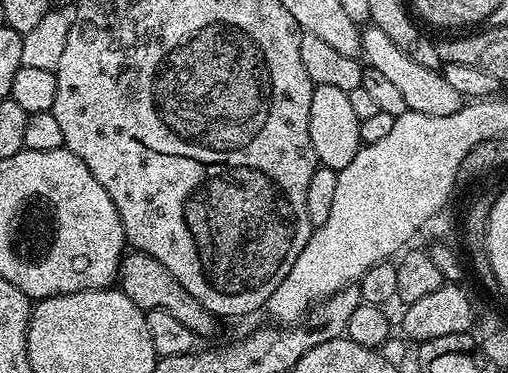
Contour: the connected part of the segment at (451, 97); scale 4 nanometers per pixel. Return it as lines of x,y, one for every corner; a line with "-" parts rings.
366,25
361,28
362,32
362,53
361,58
372,69
380,69
380,73
385,73
386,77
398,92
404,97
404,105
407,111
416,113
428,113
428,117
448,117
448,113
456,113
464,105
463,97
456,93
456,88
448,85
444,81
441,70
433,71
424,65
416,65
404,49
393,44
384,33
373,25

